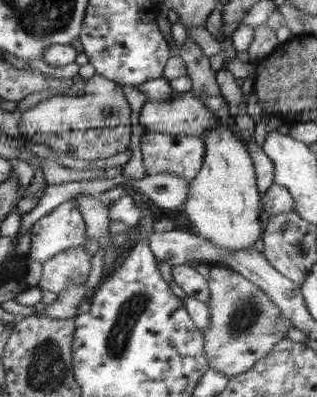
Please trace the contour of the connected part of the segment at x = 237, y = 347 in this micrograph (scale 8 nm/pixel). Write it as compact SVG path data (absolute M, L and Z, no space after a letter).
M215 266L208 274L208 286L209 291L211 291L208 304L210 320L209 326L202 330L205 336L205 357L209 360L209 369L223 373L231 379L234 376L251 371L257 365L257 361L267 357L269 352L273 351L273 347L285 340L285 336L293 328L293 324L289 320L285 320L281 309L273 304L271 298L267 296L267 293L262 292L259 285L253 284L253 281L241 276L241 273L236 270L228 266Z

